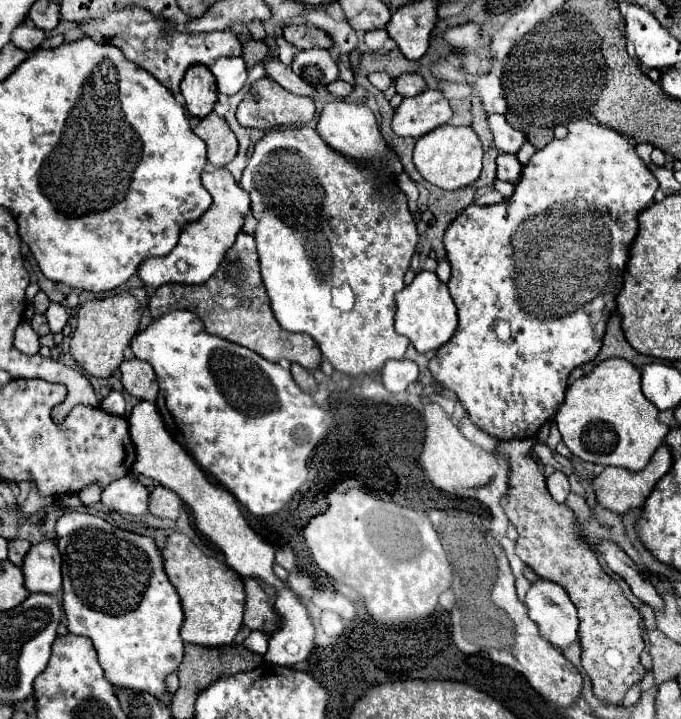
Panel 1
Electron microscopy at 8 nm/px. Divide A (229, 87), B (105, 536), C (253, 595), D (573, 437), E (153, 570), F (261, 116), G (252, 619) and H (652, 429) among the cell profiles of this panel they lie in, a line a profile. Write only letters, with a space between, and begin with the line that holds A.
A
B E
C G
D H
F

